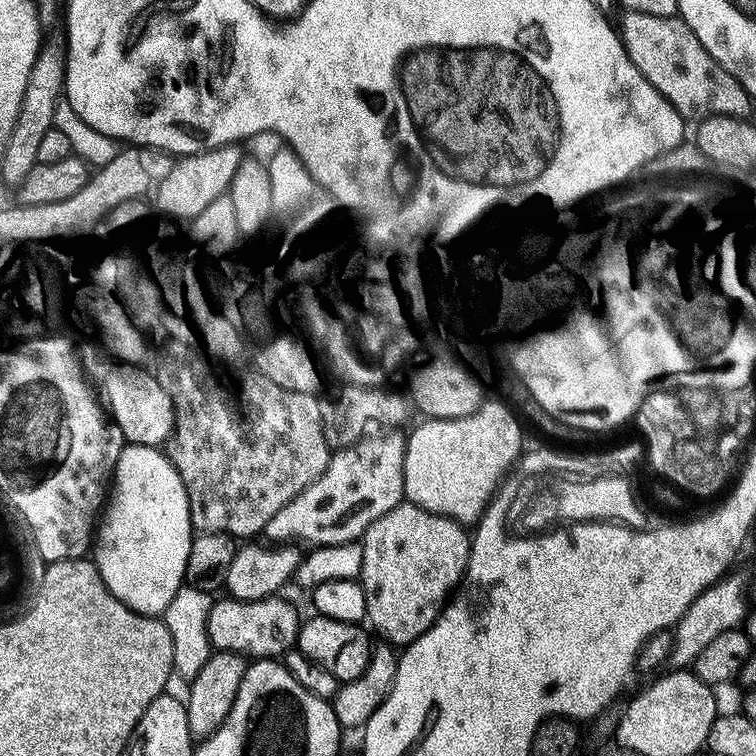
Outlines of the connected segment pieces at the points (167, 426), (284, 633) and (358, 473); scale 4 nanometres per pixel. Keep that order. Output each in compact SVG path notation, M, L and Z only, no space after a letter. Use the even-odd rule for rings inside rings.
M120 366L112 384L110 415L127 443L155 448L163 445L172 434L174 406L171 391L144 371L148 370L140 366Z
M279 595L265 599L240 600L222 596L213 601L207 616L209 645L215 651L236 652L248 658L275 659L295 647L302 623L297 610Z
M388 430L361 438L328 457L326 470L302 494L298 494L270 522L262 536L276 546L315 546L359 541L365 530L382 514L394 510L404 500L404 459L408 441L400 430ZM268 539L268 540L267 540Z

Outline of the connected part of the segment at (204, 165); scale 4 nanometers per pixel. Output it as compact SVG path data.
M239 143L225 144L222 148L209 148L206 152L198 152L195 156L182 156L176 165L165 174L156 188L156 208L168 216L177 216L183 222L202 214L202 209L210 206L214 198L227 193L230 182L234 178L234 170L238 170L240 161L245 159Z

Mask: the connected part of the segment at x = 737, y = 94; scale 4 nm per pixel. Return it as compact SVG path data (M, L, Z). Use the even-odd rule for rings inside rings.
M621 11L618 31L626 54L634 66L678 110L685 121L699 122L706 116L730 115L747 117L754 104L753 97L716 61L698 42L694 30L686 22L675 16L655 16L645 12Z

